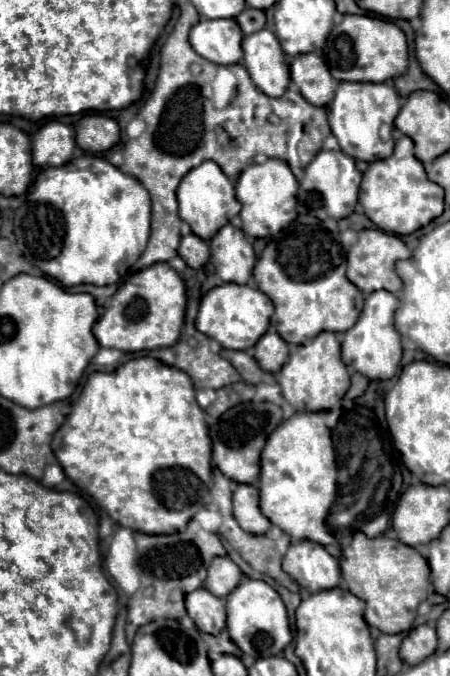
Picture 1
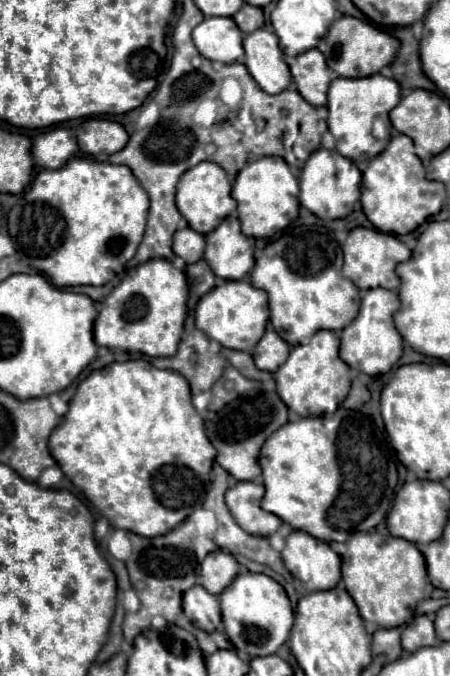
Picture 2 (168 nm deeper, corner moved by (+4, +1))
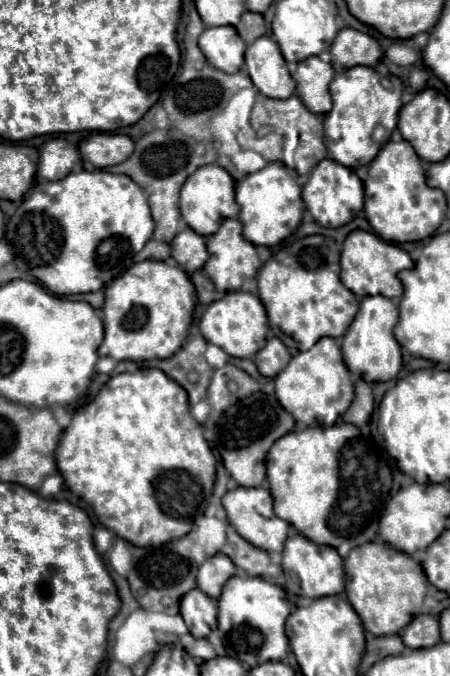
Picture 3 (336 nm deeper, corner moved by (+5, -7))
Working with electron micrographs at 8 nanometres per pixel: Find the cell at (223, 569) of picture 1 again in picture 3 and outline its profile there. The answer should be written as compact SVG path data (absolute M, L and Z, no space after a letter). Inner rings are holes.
M214 555L208 557L200 567L198 567L198 589L204 591L208 597L218 599L222 593L224 583L228 581L228 577L236 575L236 565L230 561L228 555Z

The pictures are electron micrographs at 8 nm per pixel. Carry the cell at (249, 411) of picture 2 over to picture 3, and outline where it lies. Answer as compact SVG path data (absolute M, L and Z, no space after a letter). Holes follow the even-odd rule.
M254 393L236 405L232 405L228 411L224 411L220 435L218 435L218 451L222 455L224 467L234 477L238 485L244 487L260 487L266 481L266 453L274 445L276 439L284 437L286 433L294 431L296 421L286 409L278 403L274 395L266 393Z

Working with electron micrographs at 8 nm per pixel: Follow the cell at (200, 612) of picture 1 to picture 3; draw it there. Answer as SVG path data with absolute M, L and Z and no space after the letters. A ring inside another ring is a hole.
M200 589L188 591L180 601L180 615L194 637L208 637L210 631L216 629L216 613L216 601L200 593Z

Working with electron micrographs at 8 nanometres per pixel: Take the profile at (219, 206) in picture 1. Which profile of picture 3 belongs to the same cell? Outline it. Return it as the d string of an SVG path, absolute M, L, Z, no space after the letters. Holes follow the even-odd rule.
M216 163L200 167L182 185L180 211L182 211L184 221L196 233L200 233L200 235L216 233L216 229L222 225L224 219L236 219L238 211L240 211L240 207L238 207L238 203L234 199L234 179L232 179L232 175L224 167L220 167Z

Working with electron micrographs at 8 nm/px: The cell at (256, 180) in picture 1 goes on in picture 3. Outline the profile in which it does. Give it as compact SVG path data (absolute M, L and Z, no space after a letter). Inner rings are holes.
M282 161L268 163L264 169L246 175L244 181L236 185L236 203L240 205L244 239L248 239L254 245L278 245L298 229L304 215L302 187L296 183L296 171L288 169Z

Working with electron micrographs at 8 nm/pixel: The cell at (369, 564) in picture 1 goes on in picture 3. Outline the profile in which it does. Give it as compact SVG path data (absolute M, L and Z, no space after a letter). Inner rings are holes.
M364 543L346 557L346 595L364 621L364 629L374 635L400 633L422 607L428 589L424 569L406 553L384 543Z

